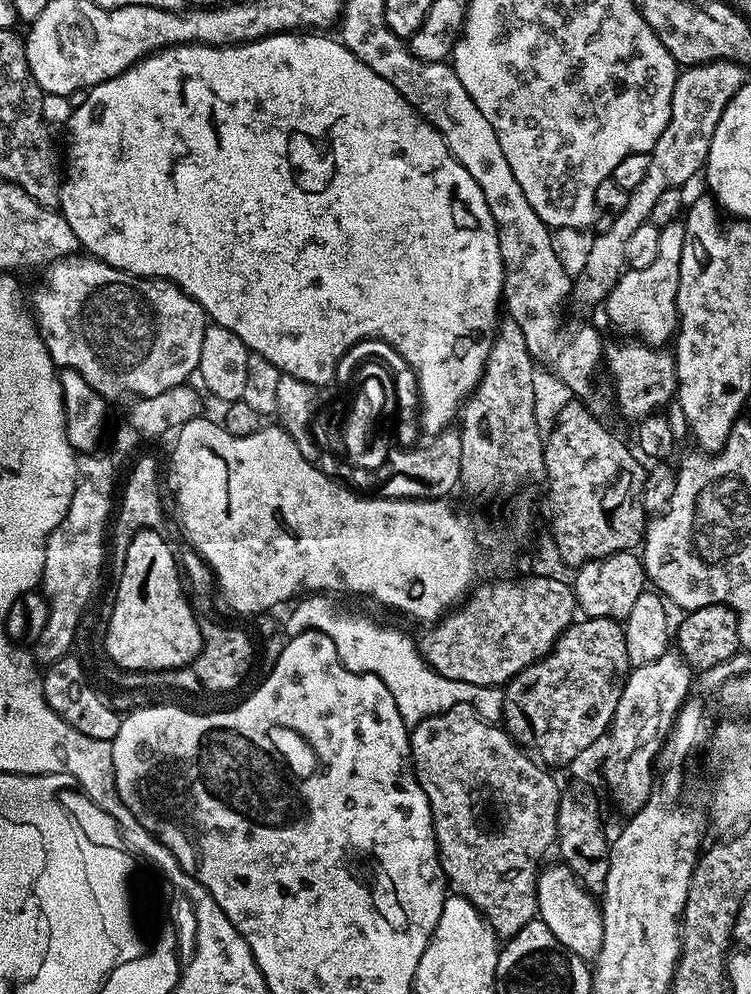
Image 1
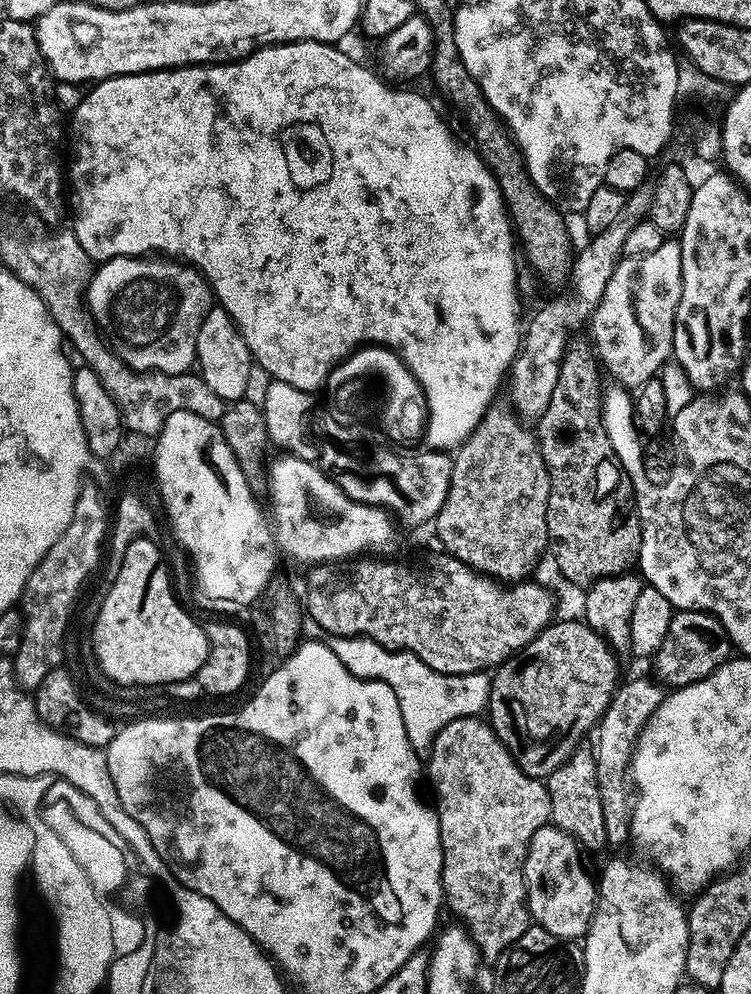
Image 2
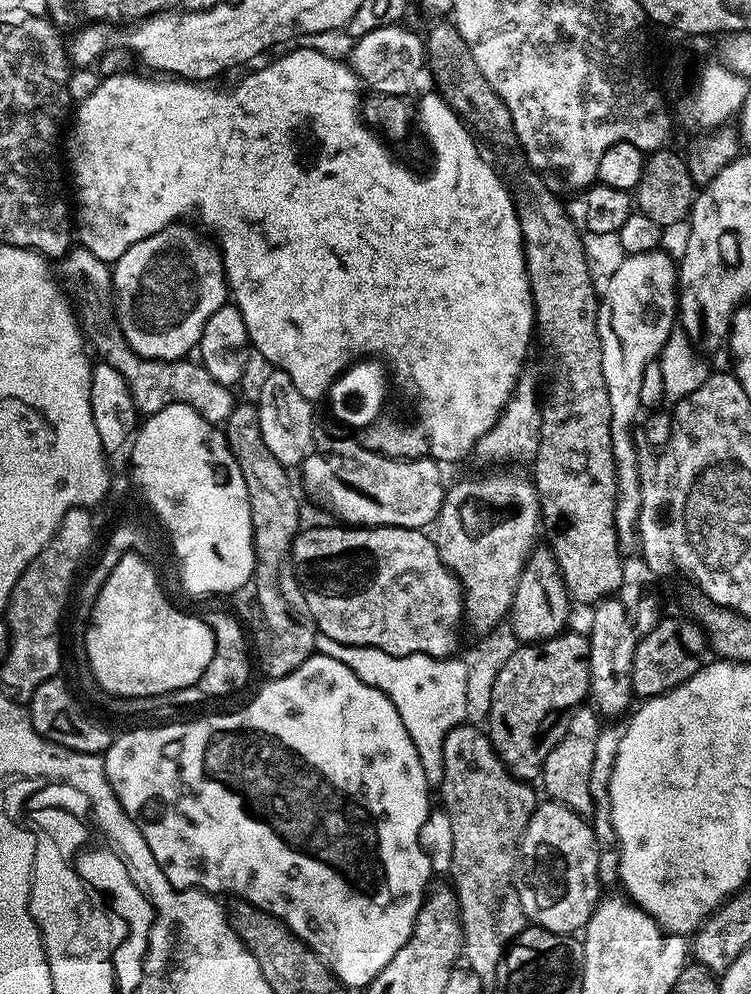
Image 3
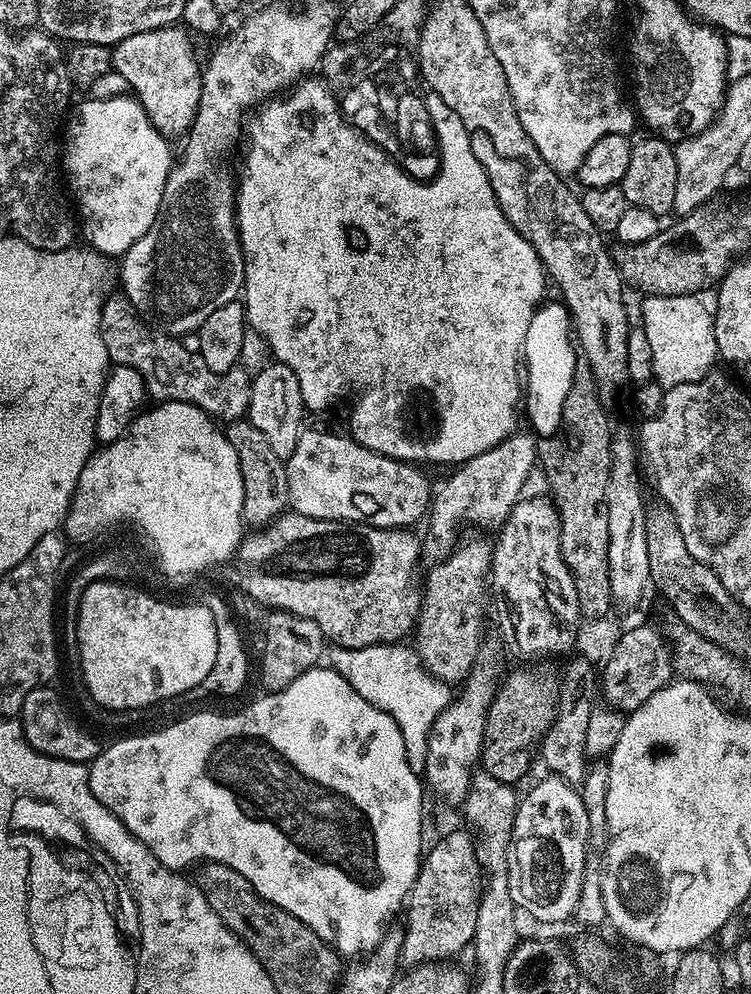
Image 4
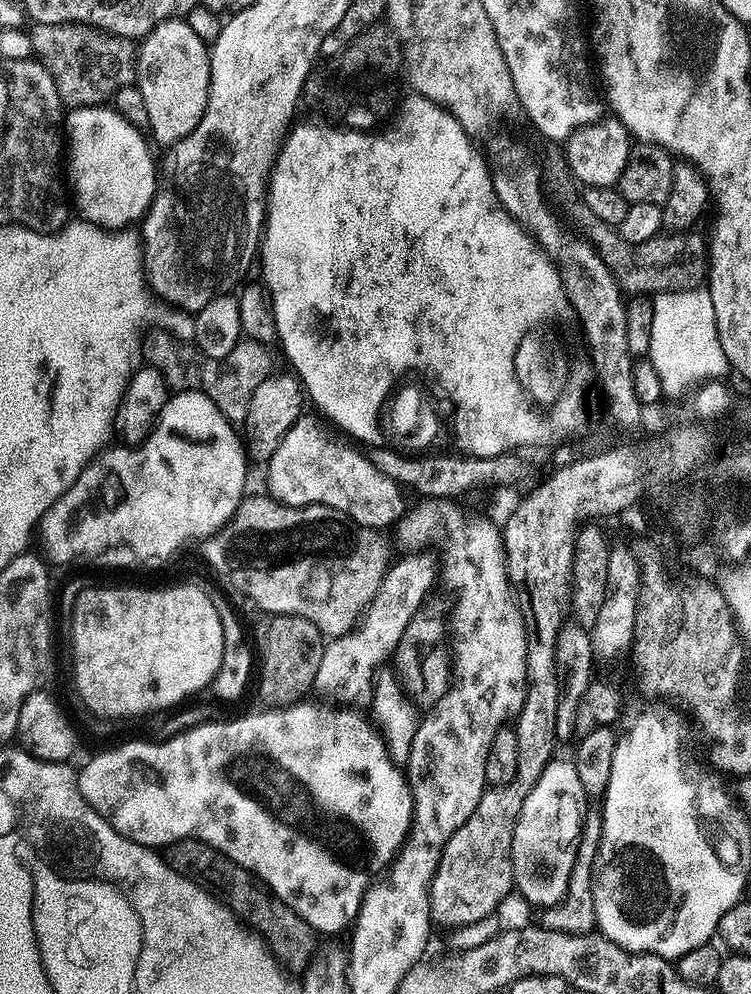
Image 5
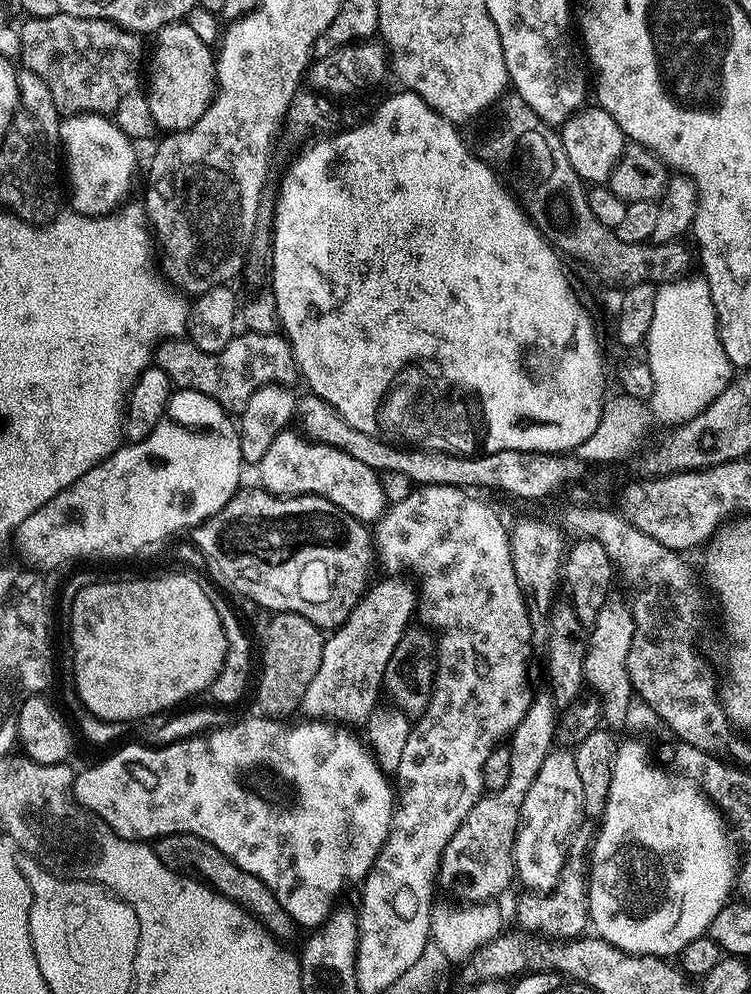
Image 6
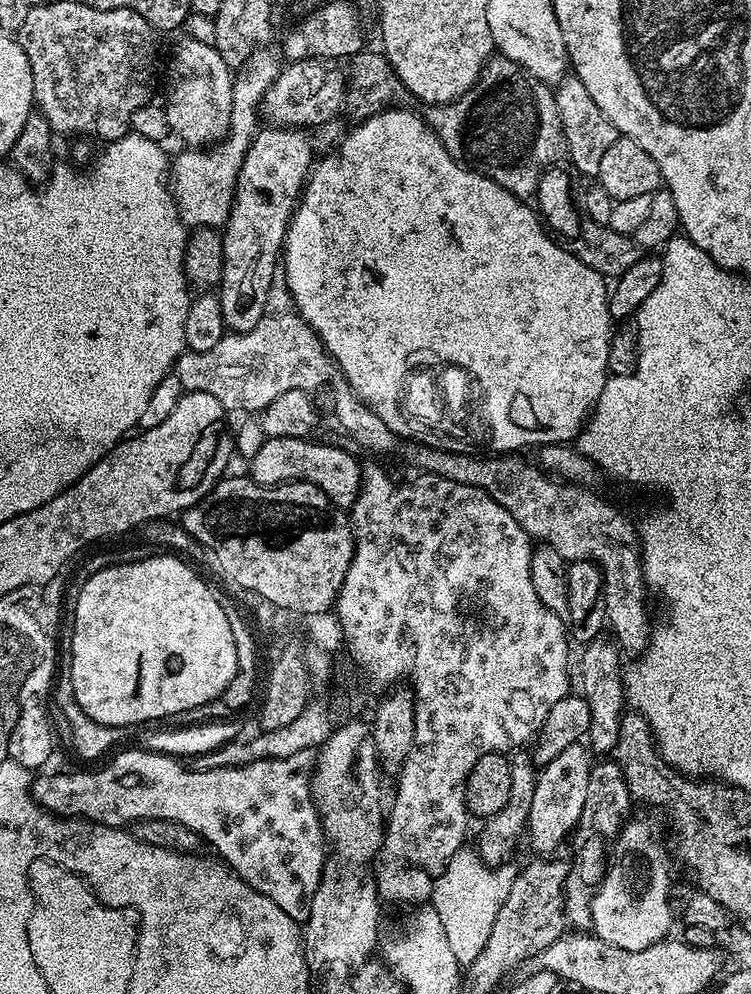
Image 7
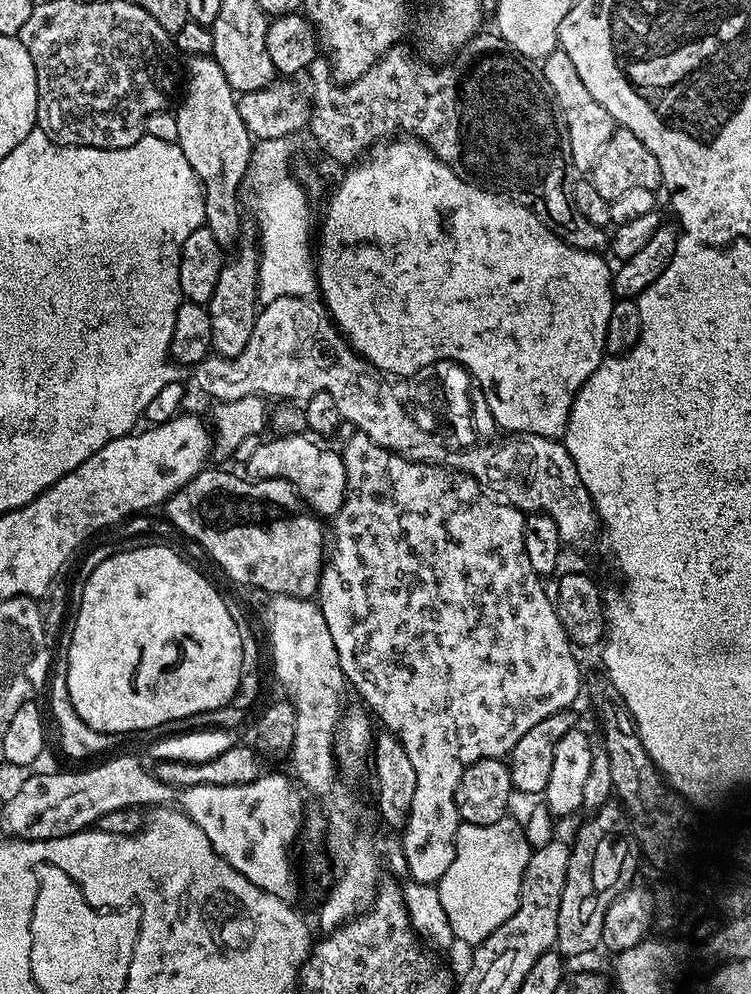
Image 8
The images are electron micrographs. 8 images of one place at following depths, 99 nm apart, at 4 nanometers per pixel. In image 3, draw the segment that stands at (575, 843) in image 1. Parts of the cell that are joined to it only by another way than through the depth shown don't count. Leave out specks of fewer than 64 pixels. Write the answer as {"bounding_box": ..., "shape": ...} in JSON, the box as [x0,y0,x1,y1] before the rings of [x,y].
{"bounding_box":[542,706,602,818],"shape":[[[581,706],[569,715],[568,729],[562,734],[562,742],[546,754],[546,762],[542,773],[542,785],[547,795],[559,804],[565,804],[571,812],[585,818],[593,815],[593,802],[590,794],[591,762],[594,759],[594,746],[597,743],[602,727],[601,717],[595,707]]]}

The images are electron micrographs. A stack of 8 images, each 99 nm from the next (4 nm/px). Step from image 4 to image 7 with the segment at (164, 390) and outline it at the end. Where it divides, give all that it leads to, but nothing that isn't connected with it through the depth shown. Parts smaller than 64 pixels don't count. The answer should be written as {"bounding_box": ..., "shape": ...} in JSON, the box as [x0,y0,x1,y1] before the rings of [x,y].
{"bounding_box":[174,311,338,414],"shape":[[[295,311],[273,316],[265,314],[249,332],[221,335],[210,350],[185,350],[174,365],[174,375],[185,392],[214,394],[225,413],[256,414],[286,390],[315,393],[315,388],[337,379],[338,369],[314,329]]]}

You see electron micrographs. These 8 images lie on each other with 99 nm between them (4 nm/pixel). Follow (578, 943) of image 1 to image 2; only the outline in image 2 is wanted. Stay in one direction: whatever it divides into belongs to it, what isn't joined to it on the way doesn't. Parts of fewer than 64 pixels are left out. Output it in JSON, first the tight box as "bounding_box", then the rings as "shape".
{"bounding_box":[524,822,598,942],"shape":[[[549,822],[544,824],[530,838],[528,853],[524,859],[524,881],[528,887],[528,915],[539,927],[550,930],[563,940],[573,942],[579,941],[587,936],[588,928],[592,925],[592,915],[596,913],[596,898],[598,895],[598,884],[590,873],[584,869],[582,849],[576,843],[575,838],[566,830],[557,828],[555,824]]]}

